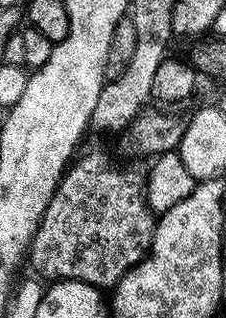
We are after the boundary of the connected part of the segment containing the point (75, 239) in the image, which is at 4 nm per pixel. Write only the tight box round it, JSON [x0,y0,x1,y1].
[27,149,155,291]

